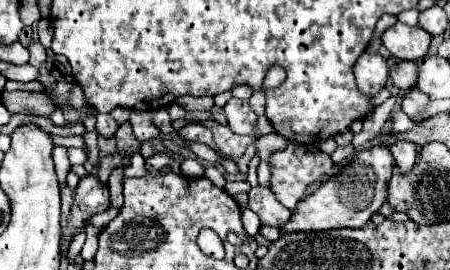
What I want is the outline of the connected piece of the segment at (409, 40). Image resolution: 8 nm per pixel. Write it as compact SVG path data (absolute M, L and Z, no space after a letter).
M396 22L382 34L382 44L398 60L420 60L428 54L432 36L420 26L412 28L402 22Z

